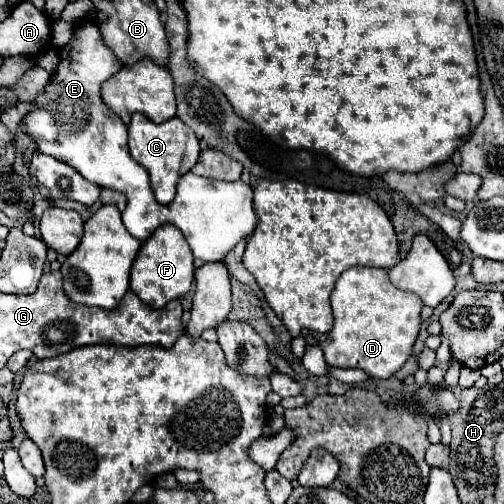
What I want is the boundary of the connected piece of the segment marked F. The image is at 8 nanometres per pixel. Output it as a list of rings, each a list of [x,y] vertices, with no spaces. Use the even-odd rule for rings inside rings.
[[[162,226],[162,230],[156,230],[140,248],[130,274],[130,288],[134,294],[148,304],[150,308],[162,308],[170,300],[182,298],[194,280],[194,264],[192,264],[190,246],[186,246],[186,238],[178,234],[172,226]]]

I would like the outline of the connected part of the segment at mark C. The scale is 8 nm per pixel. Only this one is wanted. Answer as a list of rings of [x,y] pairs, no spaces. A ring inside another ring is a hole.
[[[132,114],[132,122],[128,126],[128,146],[130,156],[148,170],[154,196],[160,204],[170,204],[174,200],[178,178],[190,172],[200,156],[200,144],[196,134],[180,118],[156,124],[150,122],[144,114]]]

